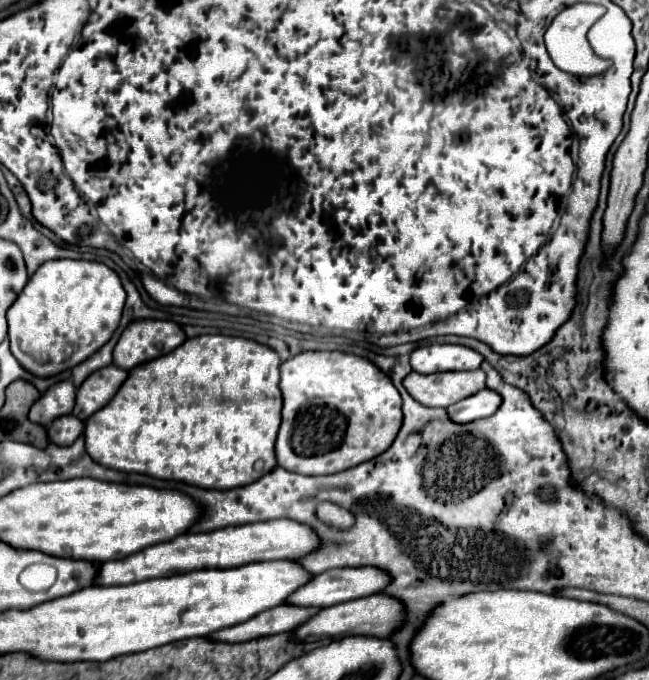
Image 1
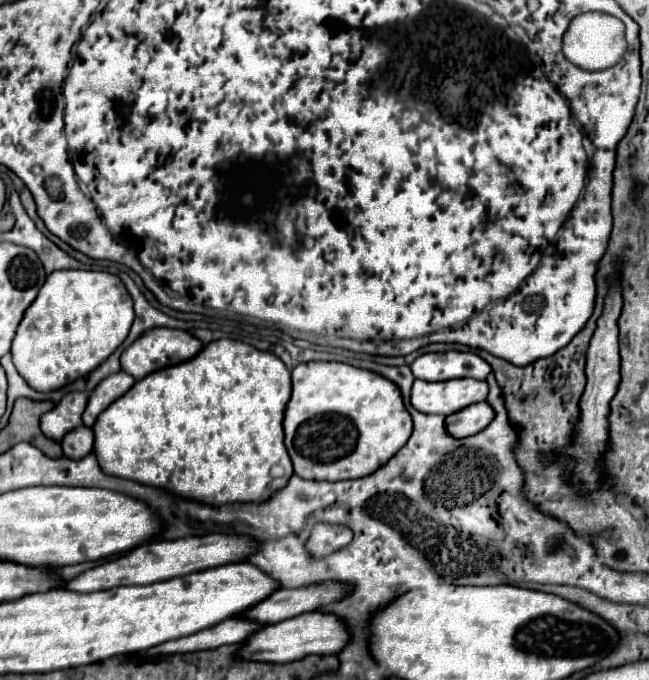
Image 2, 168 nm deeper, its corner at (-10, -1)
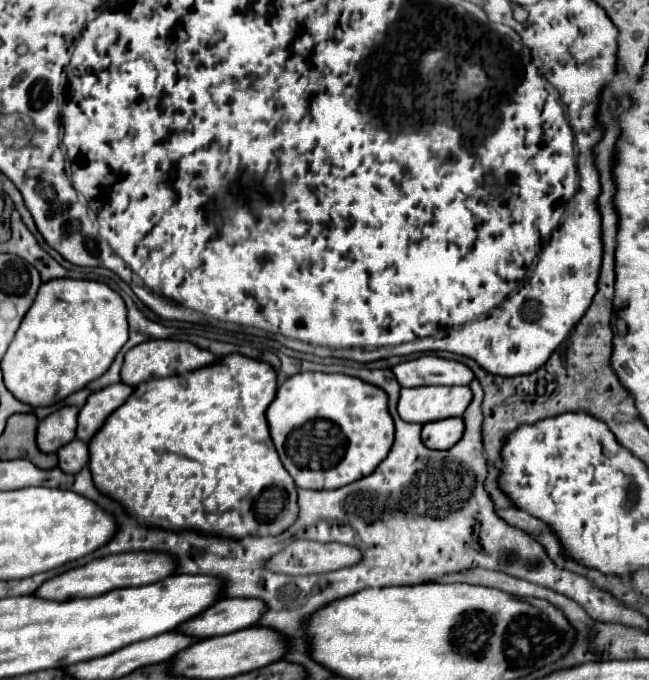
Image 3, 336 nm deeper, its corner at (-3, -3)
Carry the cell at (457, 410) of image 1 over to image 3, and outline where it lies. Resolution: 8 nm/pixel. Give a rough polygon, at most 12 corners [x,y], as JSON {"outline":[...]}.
{"outline":[[463,418],[429,422],[421,430],[423,444],[449,450],[465,432]]}

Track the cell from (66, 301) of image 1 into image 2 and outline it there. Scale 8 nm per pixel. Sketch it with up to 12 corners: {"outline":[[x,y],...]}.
{"outline":[[52,272],[12,340],[30,388],[88,376],[134,320],[122,280]]}

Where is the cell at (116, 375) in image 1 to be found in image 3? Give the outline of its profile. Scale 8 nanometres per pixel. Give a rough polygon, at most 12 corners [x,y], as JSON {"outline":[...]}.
{"outline":[[117,382],[93,392],[79,410],[77,438],[89,442],[133,392]]}

